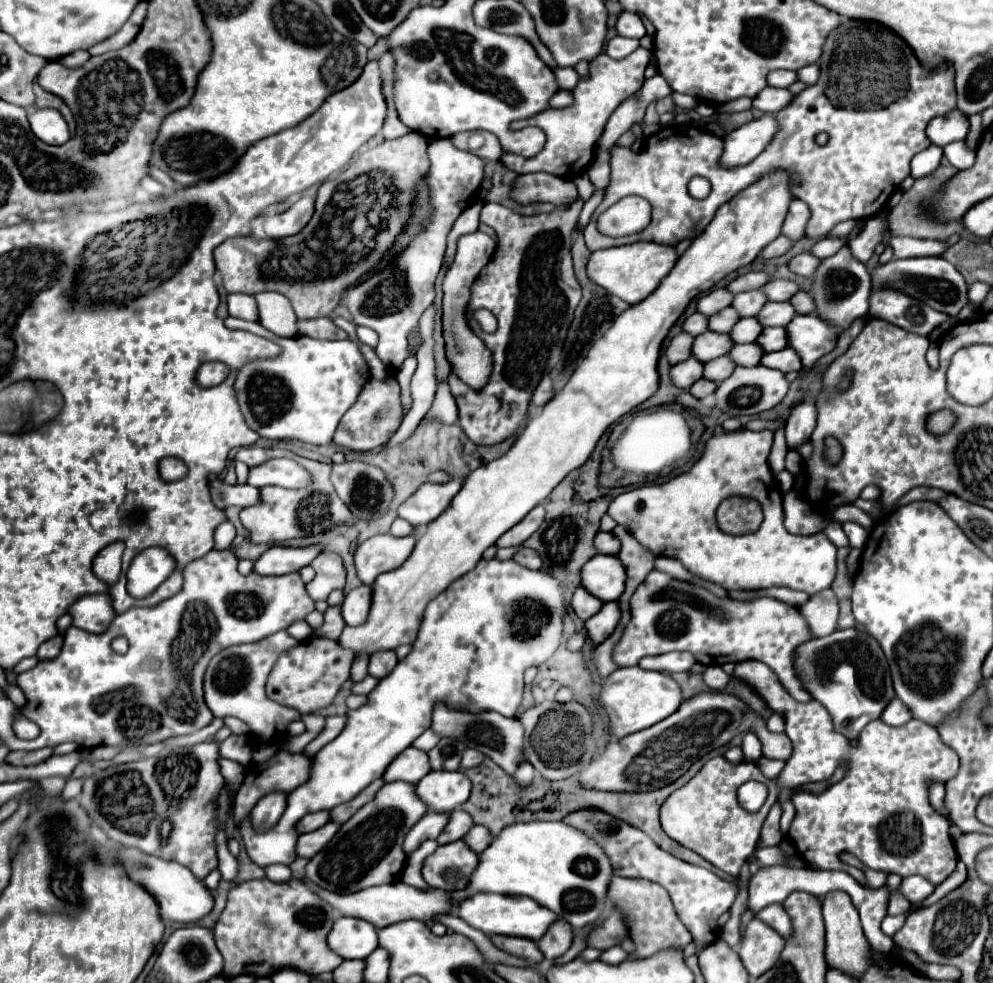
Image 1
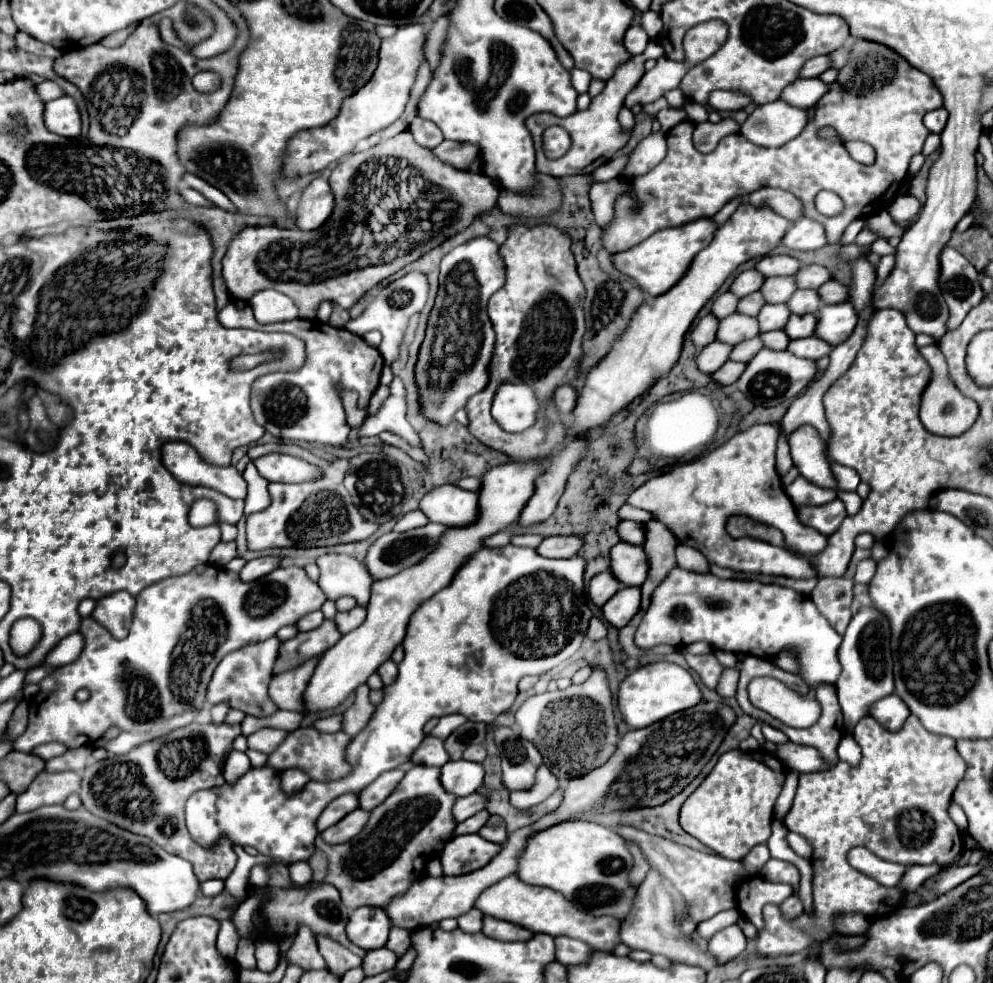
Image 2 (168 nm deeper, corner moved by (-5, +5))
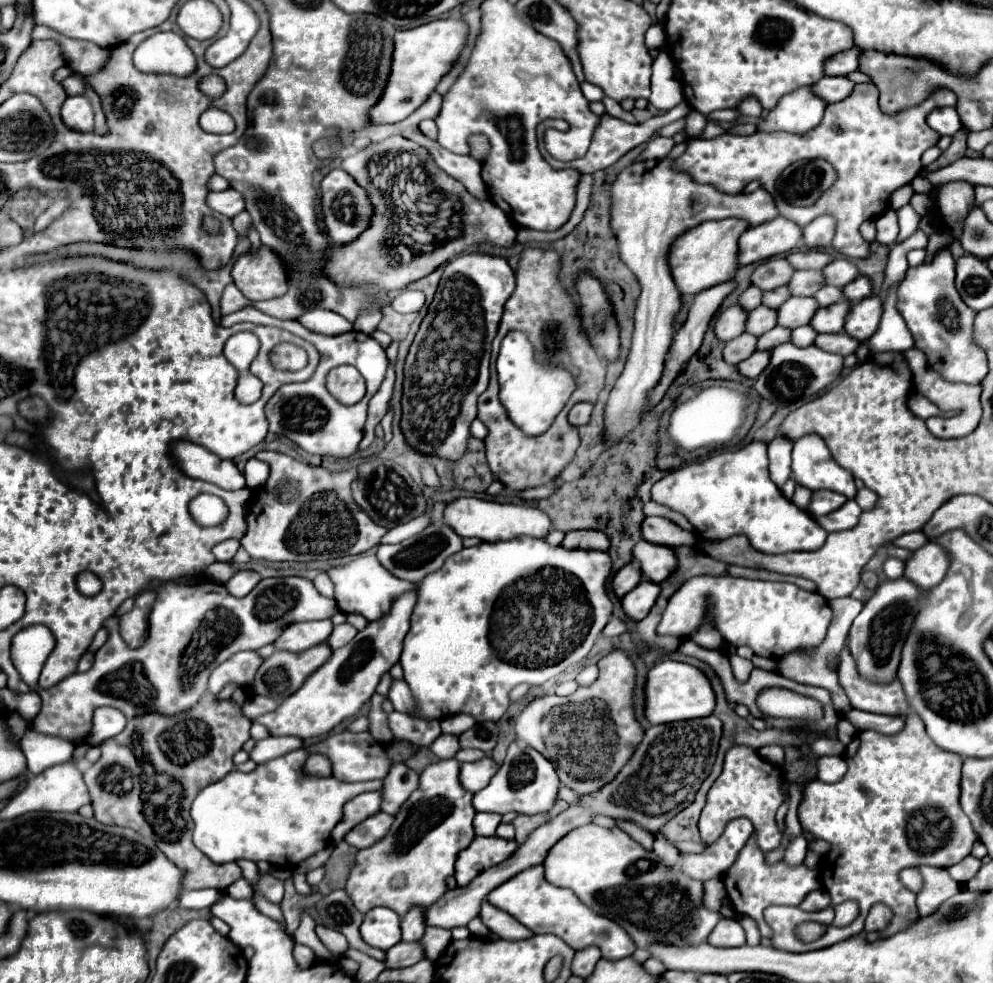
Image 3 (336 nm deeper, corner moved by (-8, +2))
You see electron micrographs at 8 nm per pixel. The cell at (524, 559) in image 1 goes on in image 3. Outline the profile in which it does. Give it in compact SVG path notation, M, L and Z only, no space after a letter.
M582 529L582 531L570 531L566 533L566 539L562 541L564 547L580 547L580 549L602 549L606 551L610 547L608 535L594 529Z

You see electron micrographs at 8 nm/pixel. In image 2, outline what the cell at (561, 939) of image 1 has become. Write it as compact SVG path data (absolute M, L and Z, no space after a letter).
M557 936L555 938L555 956L565 966L585 962L589 952L591 952L591 948L581 940L575 940L569 936Z

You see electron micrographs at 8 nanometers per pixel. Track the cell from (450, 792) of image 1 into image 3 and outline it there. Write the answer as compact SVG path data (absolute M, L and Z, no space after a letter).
M486 755L484 759L474 761L474 763L462 763L460 781L462 781L464 789L478 793L480 789L484 789L490 783L490 779L494 777L496 771L498 771L496 761Z

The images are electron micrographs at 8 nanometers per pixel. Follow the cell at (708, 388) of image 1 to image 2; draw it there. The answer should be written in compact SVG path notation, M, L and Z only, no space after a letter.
M725 362L717 372L713 372L713 382L719 384L719 386L729 386L737 380L737 376L741 376L741 372L745 370L745 364L731 364L731 362Z

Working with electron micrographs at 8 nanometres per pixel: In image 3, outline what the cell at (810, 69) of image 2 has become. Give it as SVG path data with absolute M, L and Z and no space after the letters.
M854 45L826 63L826 75L848 75L860 67L860 49Z

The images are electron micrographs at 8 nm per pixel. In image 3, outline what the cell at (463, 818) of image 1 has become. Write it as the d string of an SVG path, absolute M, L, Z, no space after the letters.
M478 813L474 817L474 831L476 835L484 835L490 837L496 833L496 827L500 825L502 817L498 813Z

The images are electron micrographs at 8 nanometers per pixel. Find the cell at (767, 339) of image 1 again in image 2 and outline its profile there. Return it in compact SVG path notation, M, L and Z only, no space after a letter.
M805 314L805 316L791 316L791 318L789 318L789 322L785 324L783 332L785 332L791 340L807 338L807 336L813 336L815 324L817 324L817 318L815 318L813 314Z

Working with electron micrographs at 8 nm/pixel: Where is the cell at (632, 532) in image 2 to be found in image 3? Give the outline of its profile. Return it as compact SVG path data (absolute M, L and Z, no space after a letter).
M646 517L642 527L642 537L650 543L660 543L668 547L680 547L680 545L692 545L696 543L694 533L684 531L676 523L672 523L666 517Z

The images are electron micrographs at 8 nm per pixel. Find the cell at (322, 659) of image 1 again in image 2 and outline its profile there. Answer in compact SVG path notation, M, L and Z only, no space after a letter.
M319 656L305 660L297 668L291 668L287 672L281 672L273 676L269 684L269 696L281 710L293 710L293 712L305 712L305 700L303 694L307 690L307 684L313 676L313 668L317 666Z

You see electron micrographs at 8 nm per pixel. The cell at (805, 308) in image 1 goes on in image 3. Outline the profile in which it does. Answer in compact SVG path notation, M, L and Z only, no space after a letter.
M860 275L860 277L856 277L852 283L848 283L844 287L844 295L848 295L848 299L862 301L862 299L872 295L872 281L866 275Z

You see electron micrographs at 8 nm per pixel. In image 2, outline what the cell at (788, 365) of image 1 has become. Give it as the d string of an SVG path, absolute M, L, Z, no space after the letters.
M817 336L811 338L801 338L801 340L791 340L787 346L787 352L799 356L799 358L809 358L809 360L819 360L831 352L829 344L823 344Z

